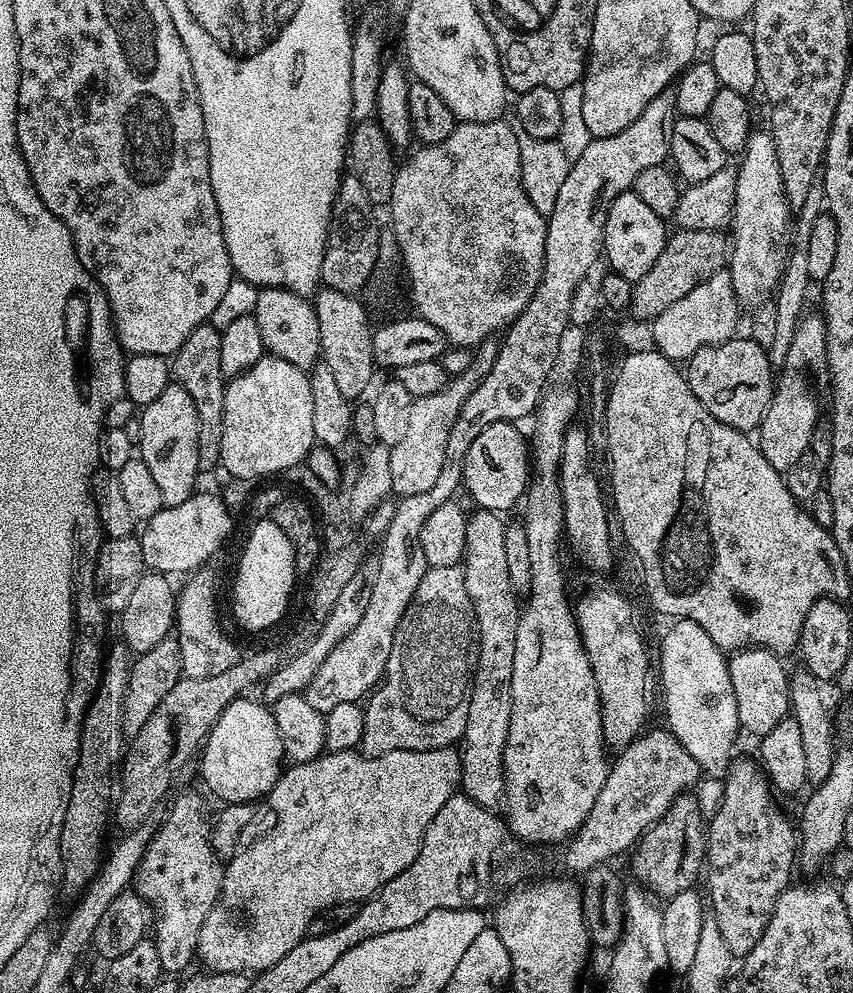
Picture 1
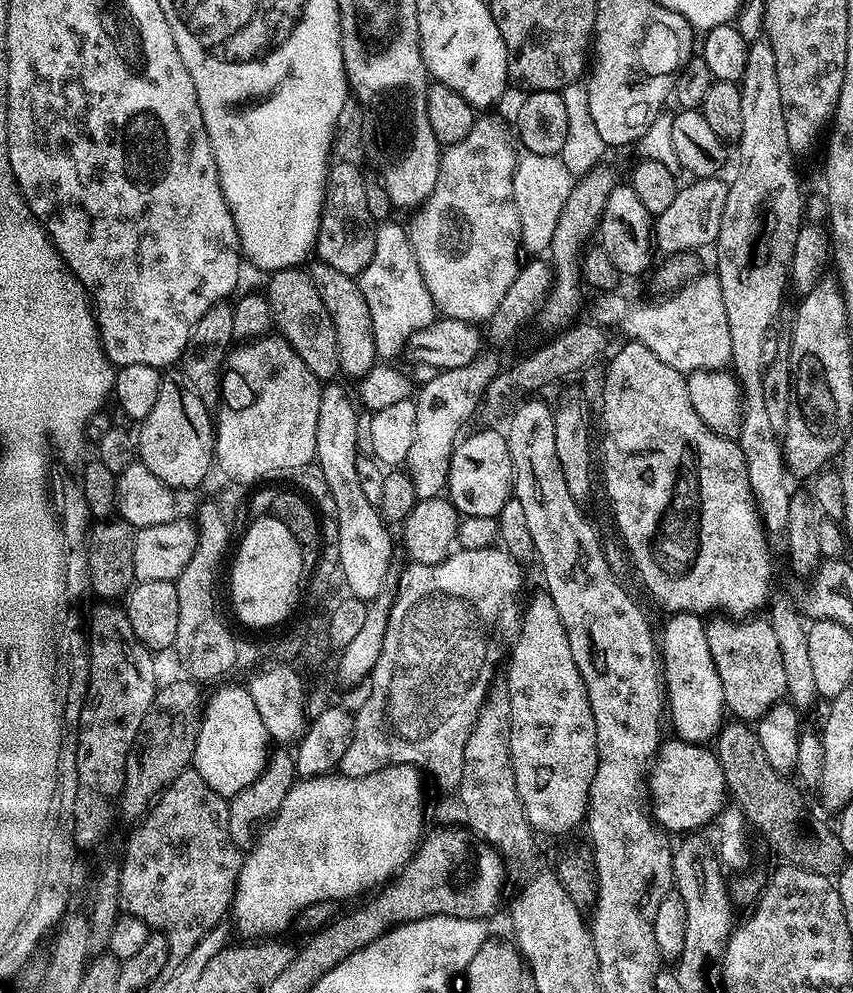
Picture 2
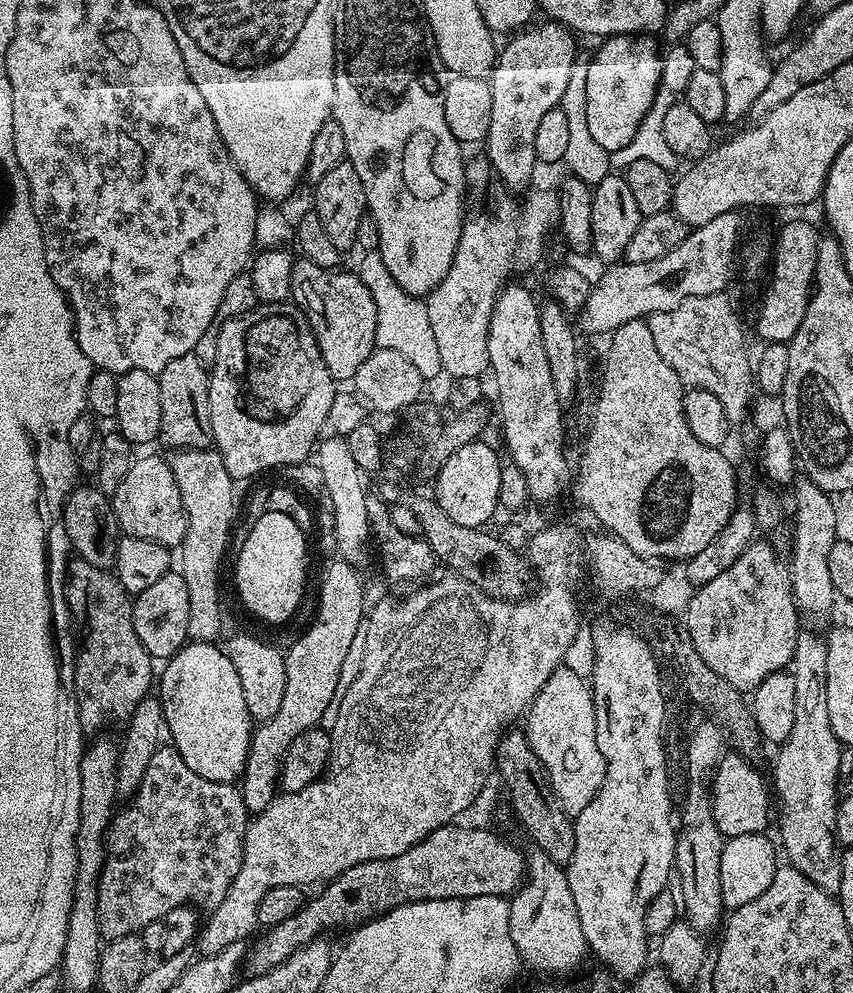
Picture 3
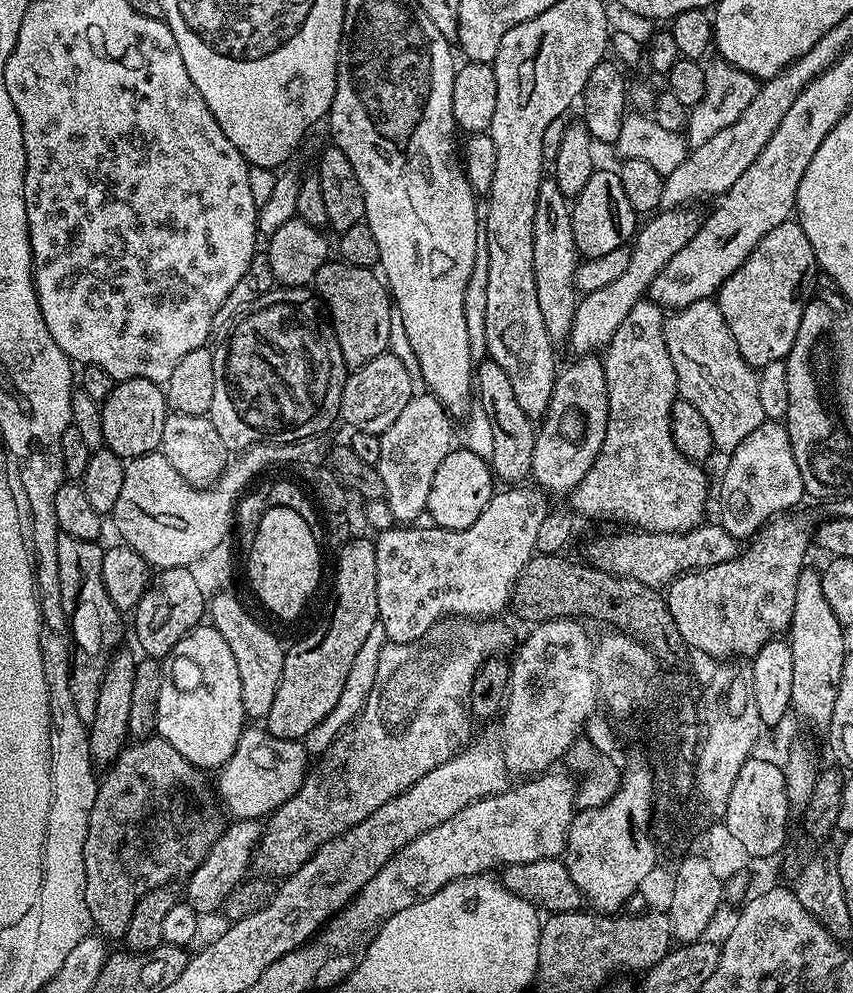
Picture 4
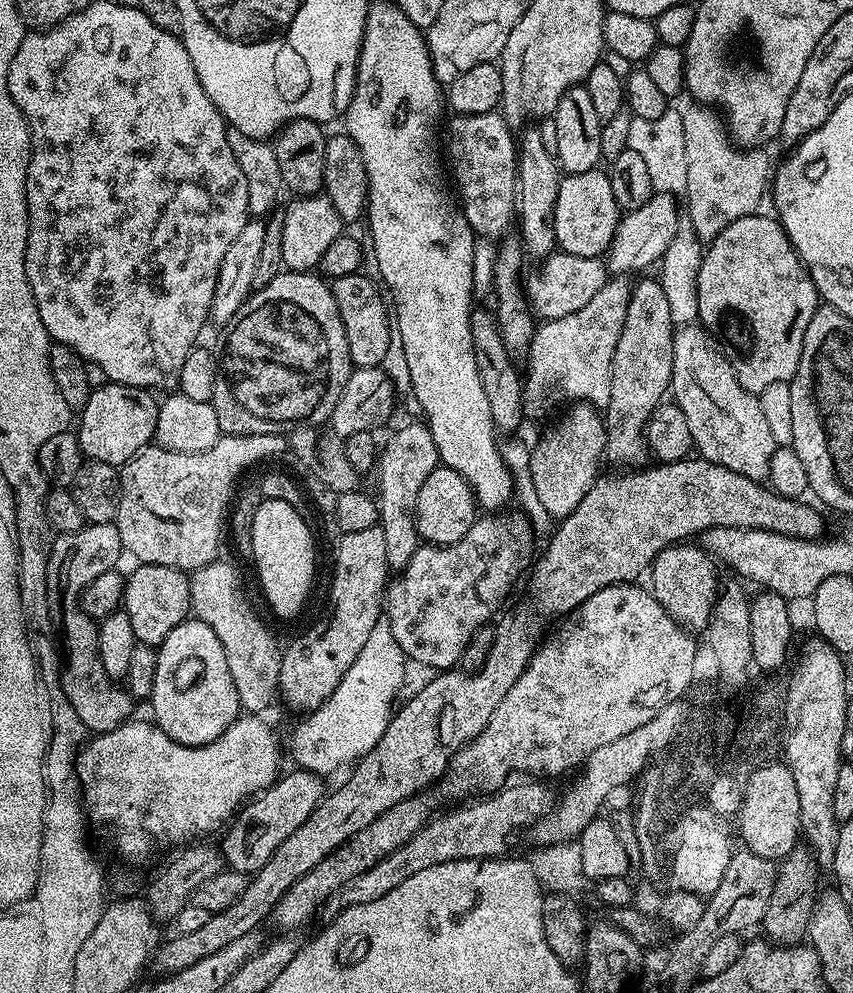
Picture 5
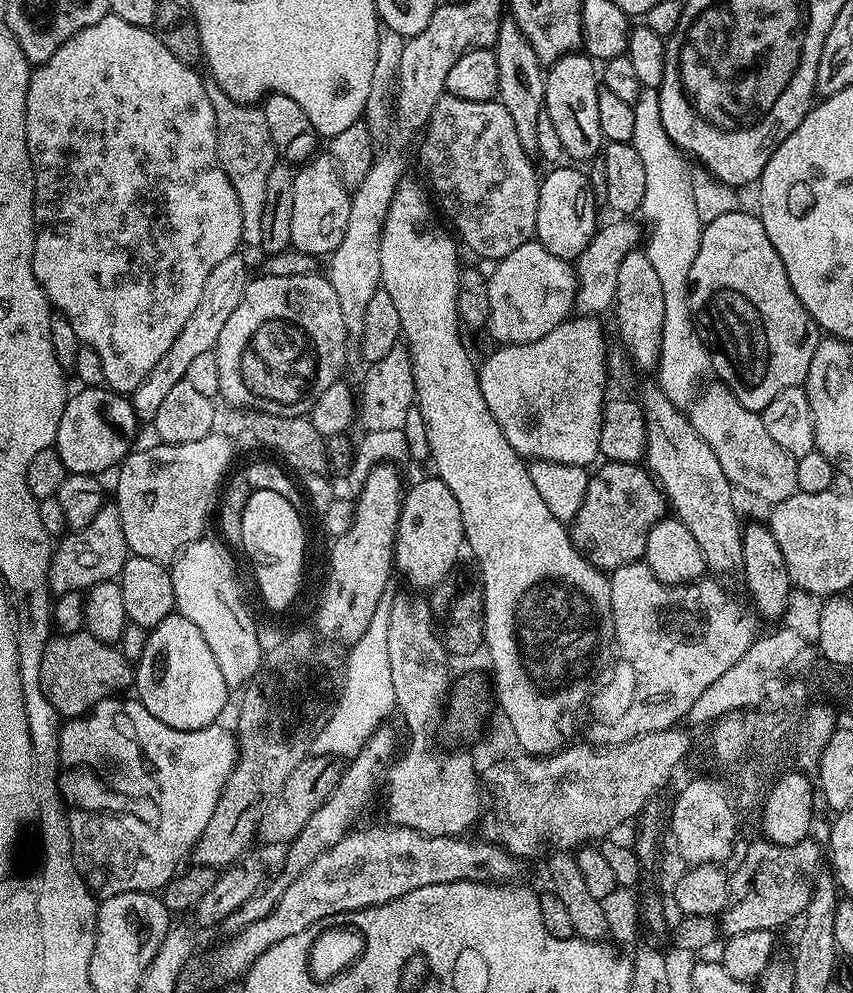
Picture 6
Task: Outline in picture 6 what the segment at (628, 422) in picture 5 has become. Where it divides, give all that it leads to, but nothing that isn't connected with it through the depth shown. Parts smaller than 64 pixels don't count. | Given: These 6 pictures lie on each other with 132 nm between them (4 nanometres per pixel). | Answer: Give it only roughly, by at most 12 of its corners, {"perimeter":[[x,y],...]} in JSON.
{"perimeter":[[647,251],[618,266],[616,328],[627,359],[660,363],[666,294]]}

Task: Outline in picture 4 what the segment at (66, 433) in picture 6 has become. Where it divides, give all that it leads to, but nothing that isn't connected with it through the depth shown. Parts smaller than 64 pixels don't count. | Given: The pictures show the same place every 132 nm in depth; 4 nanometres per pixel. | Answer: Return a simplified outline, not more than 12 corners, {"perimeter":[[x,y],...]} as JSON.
{"perimeter":[[116,382],[100,404],[103,447],[127,462],[157,451],[165,389]]}

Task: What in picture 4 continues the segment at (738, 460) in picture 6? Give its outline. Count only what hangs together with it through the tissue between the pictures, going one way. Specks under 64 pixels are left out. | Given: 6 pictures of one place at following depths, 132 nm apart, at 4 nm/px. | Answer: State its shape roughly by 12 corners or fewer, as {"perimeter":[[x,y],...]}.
{"perimeter":[[715,299],[664,321],[679,399],[731,454],[764,424]]}

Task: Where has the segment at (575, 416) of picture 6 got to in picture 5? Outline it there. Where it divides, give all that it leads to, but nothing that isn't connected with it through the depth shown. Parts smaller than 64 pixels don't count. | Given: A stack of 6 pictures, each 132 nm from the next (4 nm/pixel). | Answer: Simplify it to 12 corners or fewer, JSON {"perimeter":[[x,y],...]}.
{"perimeter":[[613,275],[582,310],[533,331],[522,412],[607,409],[630,306]]}

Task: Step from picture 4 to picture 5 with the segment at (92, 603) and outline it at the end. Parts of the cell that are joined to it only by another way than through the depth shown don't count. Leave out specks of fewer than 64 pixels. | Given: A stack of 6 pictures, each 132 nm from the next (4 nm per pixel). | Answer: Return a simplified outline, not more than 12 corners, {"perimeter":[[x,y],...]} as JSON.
{"perimeter":[[115,523],[59,533],[46,562],[48,613],[64,635],[61,692],[92,734],[133,715],[102,670],[84,588],[117,567]]}

